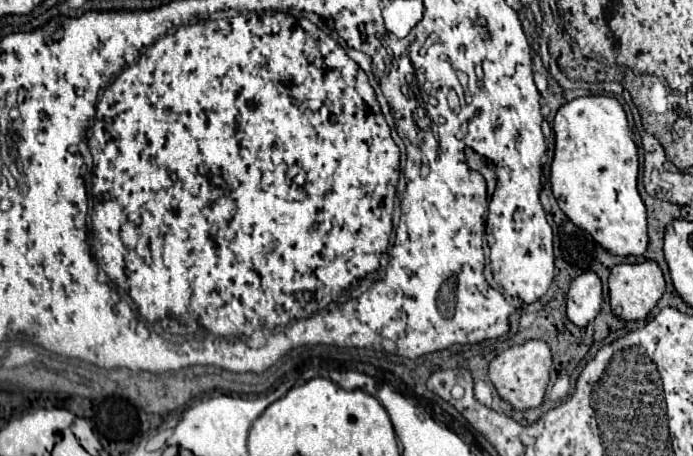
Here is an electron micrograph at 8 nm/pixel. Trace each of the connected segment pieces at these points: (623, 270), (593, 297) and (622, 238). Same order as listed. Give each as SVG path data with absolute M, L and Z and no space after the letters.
M643 261L643 263L621 263L611 269L609 275L609 301L611 309L617 317L635 321L645 319L647 313L655 307L655 303L661 299L665 291L665 279L663 271L655 261Z
M585 271L577 275L567 291L567 317L585 327L589 321L595 319L603 303L603 289L601 279L593 271Z
M589 95L573 99L555 115L555 157L551 163L553 195L559 201L561 211L581 229L591 233L595 241L617 255L643 255L647 249L647 209L637 189L639 175L639 151L631 137L631 127L623 105L615 97Z

